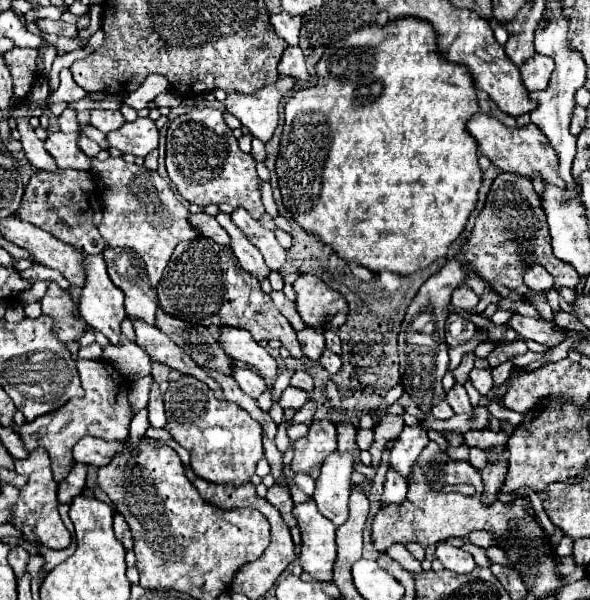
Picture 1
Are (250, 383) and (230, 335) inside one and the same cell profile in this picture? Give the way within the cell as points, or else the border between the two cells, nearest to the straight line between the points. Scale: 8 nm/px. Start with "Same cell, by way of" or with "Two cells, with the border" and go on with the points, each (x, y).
Two cells, with the border (232, 358), (235, 358), (237, 361), (243, 362), (245, 365), (252, 367), (264, 379)

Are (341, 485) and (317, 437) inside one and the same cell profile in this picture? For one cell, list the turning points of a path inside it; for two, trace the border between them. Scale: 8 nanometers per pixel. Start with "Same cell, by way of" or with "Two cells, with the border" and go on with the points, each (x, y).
Two cells, with the border (315, 480), (319, 478), (321, 467), (323, 466), (323, 463), (326, 461), (326, 458), (330, 457), (333, 453), (336, 452)

